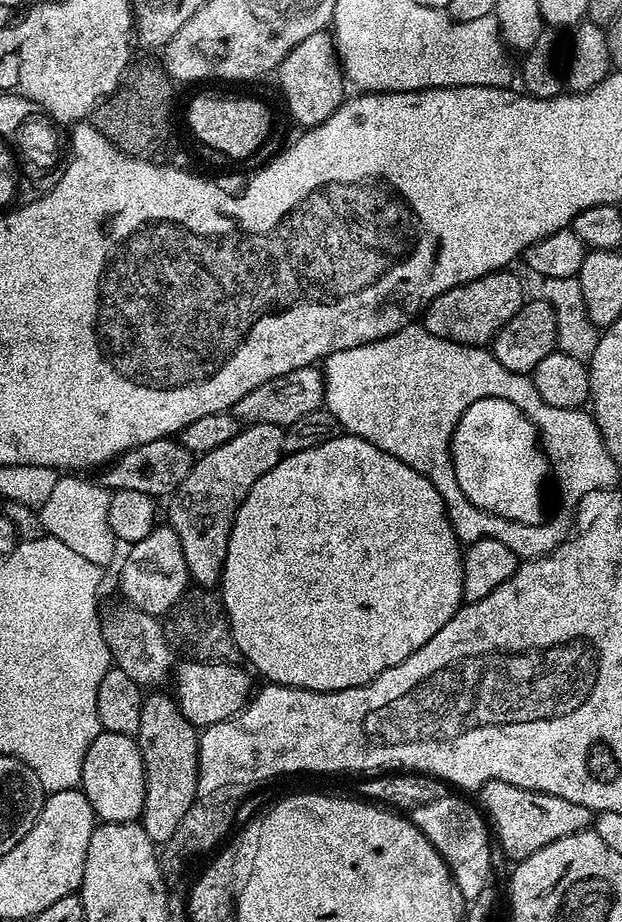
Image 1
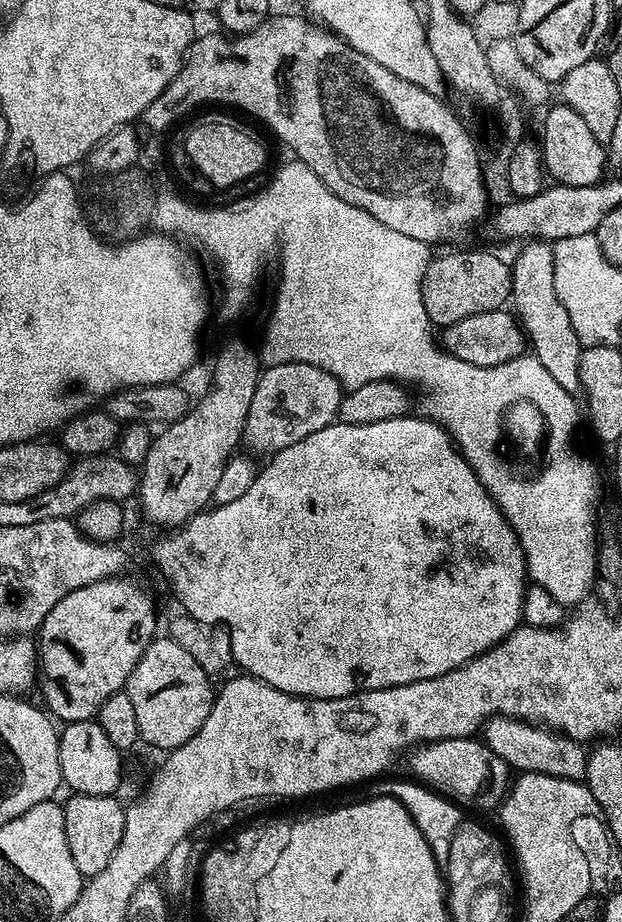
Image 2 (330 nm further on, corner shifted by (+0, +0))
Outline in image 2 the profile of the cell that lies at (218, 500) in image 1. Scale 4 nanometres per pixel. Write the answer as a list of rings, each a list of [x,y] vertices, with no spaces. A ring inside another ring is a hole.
[[[302,362],[267,365],[254,390],[250,414],[246,414],[243,447],[249,453],[261,452],[268,458],[274,452],[286,450],[286,446],[294,446],[294,442],[302,442],[310,434],[318,434],[318,430],[330,426],[339,417],[344,393],[338,378],[318,366]]]

